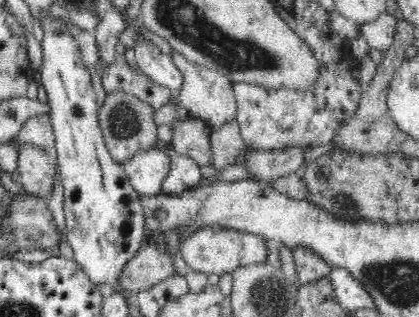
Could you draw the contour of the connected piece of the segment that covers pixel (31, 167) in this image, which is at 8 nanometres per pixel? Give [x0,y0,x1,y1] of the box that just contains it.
[17,144,57,199]

